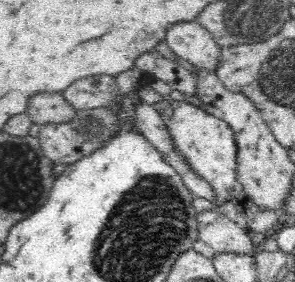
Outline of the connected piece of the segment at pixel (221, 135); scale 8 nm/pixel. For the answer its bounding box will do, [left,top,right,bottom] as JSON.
[155,99,278,232]

